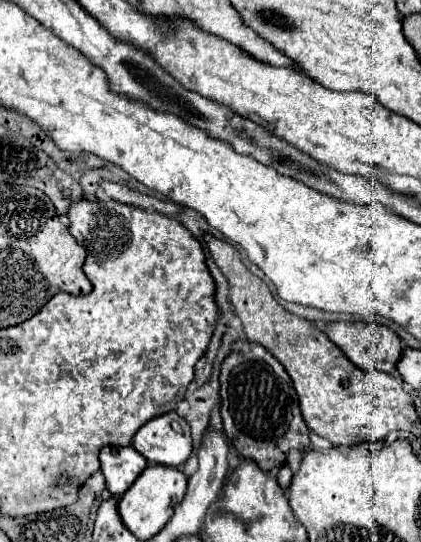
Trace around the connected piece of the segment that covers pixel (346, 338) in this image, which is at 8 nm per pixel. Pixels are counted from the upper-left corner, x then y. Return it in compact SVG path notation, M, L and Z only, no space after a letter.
M331 323L327 325L327 337L345 353L345 357L353 365L361 369L377 369L383 373L391 373L395 371L403 353L401 339L391 329L375 323Z

